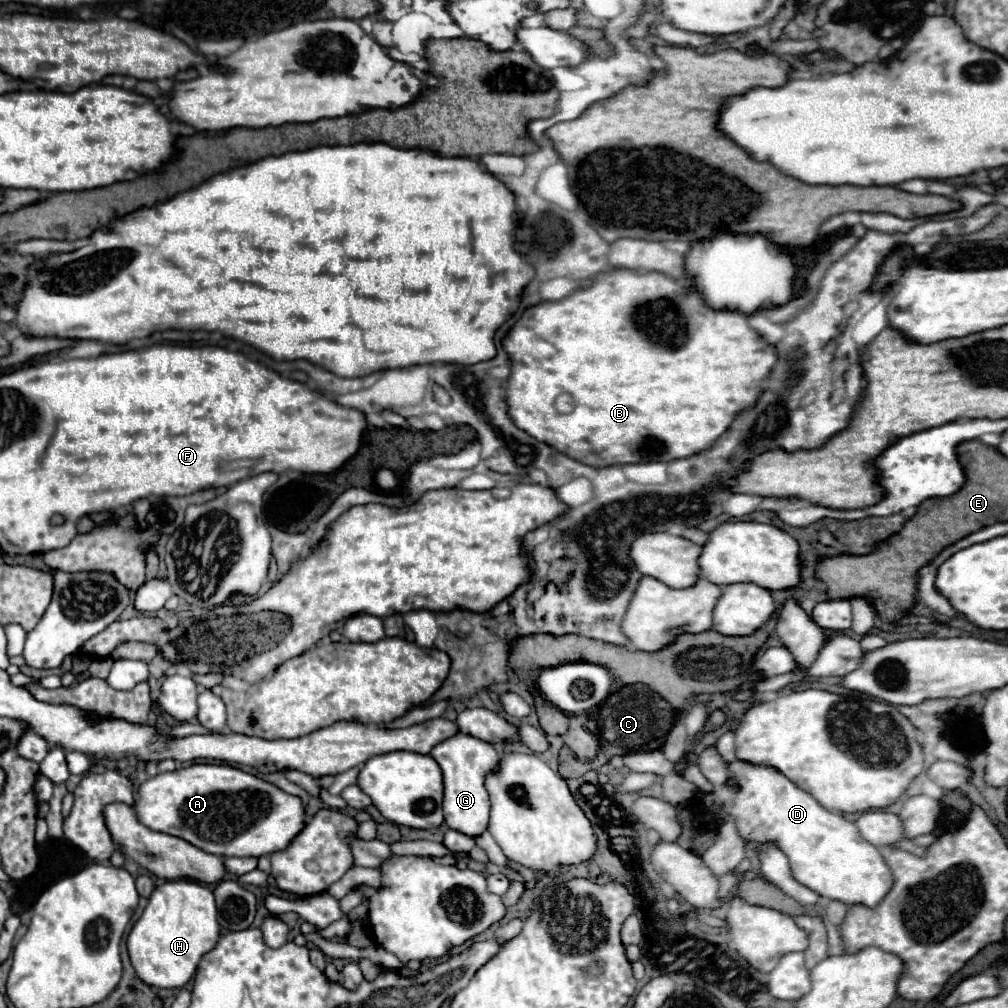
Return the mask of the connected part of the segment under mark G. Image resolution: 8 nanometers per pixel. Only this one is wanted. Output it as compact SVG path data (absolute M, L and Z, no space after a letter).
M457 732L451 738L435 744L431 756L437 760L437 764L443 770L443 780L445 780L443 814L445 814L447 826L455 828L467 836L479 836L483 830L487 830L489 808L491 808L489 794L487 794L483 782L489 772L497 770L499 754L495 752L495 748L491 744L483 744L483 740Z

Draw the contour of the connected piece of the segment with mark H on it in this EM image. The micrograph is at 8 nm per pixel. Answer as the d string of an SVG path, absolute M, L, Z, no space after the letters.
M167 880L149 896L141 918L133 924L127 938L127 950L135 974L153 988L185 986L205 952L219 940L217 906L209 886L193 880Z

